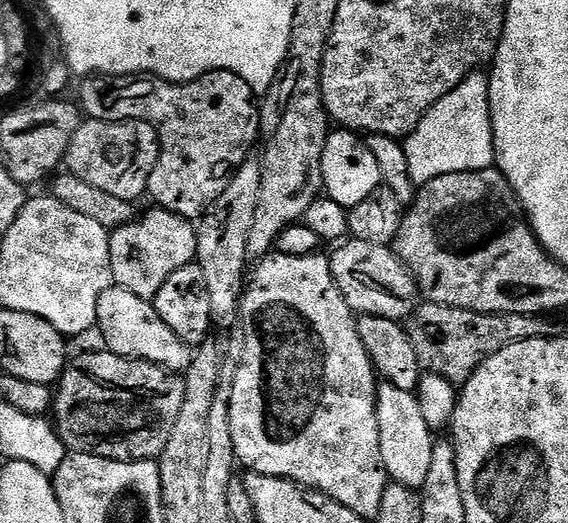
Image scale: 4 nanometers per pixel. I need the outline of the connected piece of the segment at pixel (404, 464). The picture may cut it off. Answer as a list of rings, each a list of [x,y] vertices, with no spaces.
[[[387,383],[381,384],[376,390],[376,410],[382,461],[389,478],[397,485],[405,485],[417,491],[423,490],[426,474],[430,472],[434,432],[426,425],[417,394],[398,391],[398,387]]]

